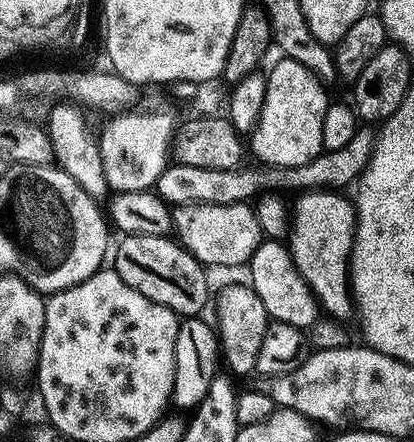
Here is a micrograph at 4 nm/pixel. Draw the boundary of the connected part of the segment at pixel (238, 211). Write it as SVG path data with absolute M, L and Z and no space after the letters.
M249 202L184 203L172 211L172 223L185 247L199 263L210 267L238 267L249 264L264 241L257 210Z

